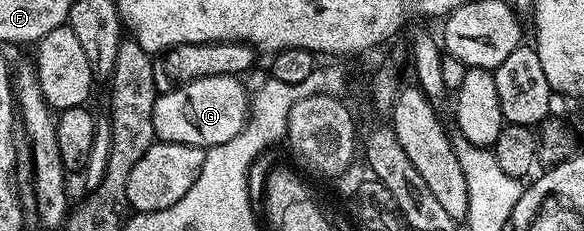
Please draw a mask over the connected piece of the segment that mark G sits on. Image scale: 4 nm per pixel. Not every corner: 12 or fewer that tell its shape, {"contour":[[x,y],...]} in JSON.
{"contour":[[235,75],[158,94],[154,136],[206,149],[250,122]]}

